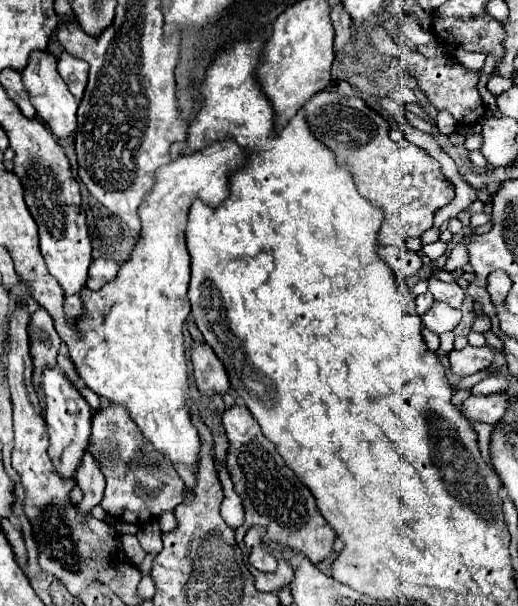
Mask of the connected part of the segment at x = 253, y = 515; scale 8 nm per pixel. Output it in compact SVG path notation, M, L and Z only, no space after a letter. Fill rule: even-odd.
M232 406L222 414L222 424L226 428L226 436L230 442L226 468L234 482L236 494L242 498L244 506L244 524L236 528L236 542L244 552L244 560L248 564L248 548L244 544L244 536L252 526L266 526L268 534L264 540L276 540L280 544L290 544L294 550L302 552L310 558L312 564L326 560L332 552L332 542L336 534L330 524L320 516L314 496L310 490L296 478L292 470L286 468L284 460L278 456L274 444L262 436L258 422L252 418L246 406Z

